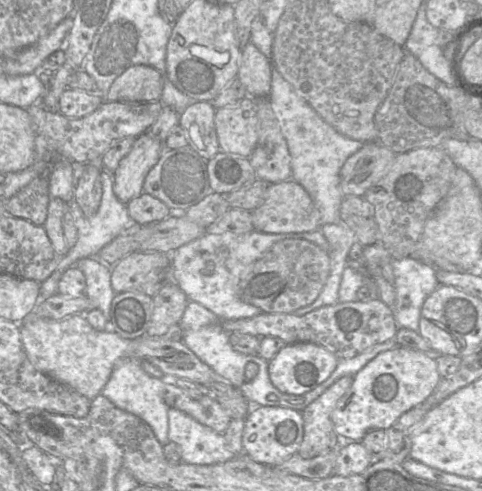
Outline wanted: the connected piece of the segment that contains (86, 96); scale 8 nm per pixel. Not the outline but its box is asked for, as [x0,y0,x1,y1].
[57,87,103,118]

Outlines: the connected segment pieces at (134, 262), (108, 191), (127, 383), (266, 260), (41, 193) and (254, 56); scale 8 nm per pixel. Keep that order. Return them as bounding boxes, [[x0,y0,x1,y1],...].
[[111,252,171,297],[40,167,135,300],[100,359,168,444],[238,239,330,314],[5,173,49,226],[237,41,274,97]]

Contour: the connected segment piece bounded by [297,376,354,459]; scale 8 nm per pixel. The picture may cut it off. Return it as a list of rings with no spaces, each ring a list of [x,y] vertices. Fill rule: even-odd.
[[[344,376],[330,386],[302,412],[303,439],[297,454],[303,459],[320,456],[339,447],[331,413],[338,401],[350,389],[354,376]]]

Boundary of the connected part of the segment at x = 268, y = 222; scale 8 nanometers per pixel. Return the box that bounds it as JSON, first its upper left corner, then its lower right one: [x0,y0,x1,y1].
[251,181,321,233]

